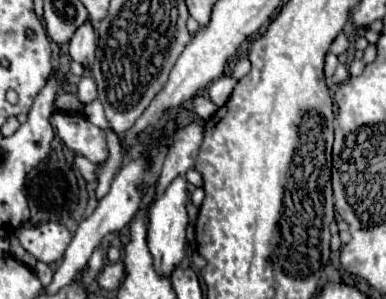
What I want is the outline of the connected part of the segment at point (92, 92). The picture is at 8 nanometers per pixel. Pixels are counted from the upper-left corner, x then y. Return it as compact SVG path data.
M91 75L81 77L79 89L77 89L77 97L83 103L91 103L93 99L97 99L97 85L95 85L95 79Z

